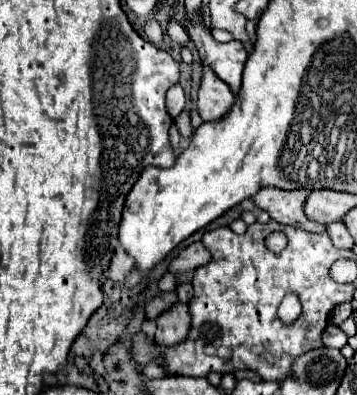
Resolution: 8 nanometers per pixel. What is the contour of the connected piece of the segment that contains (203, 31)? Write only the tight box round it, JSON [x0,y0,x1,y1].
[185,16,247,94]

